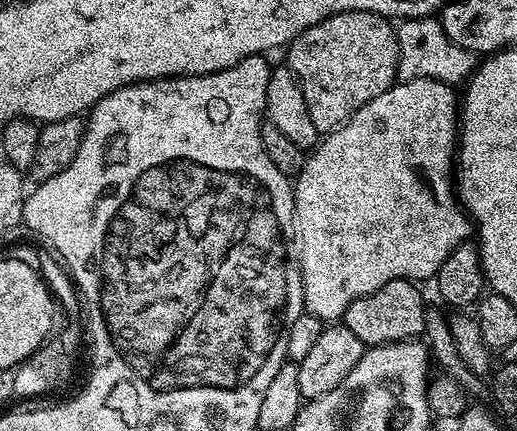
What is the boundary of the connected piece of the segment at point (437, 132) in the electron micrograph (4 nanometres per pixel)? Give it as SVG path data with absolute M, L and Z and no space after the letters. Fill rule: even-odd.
M417 79L407 82L396 82L394 87L391 87L385 93L381 93L377 97L373 97L373 101L369 101L361 109L357 109L357 113L347 122L341 124L337 130L328 131L322 136L321 142L306 156L305 162L298 175L293 179L293 190L295 193L295 226L297 228L297 254L299 256L299 268L303 270L303 306L306 314L315 315L324 321L339 321L342 320L345 309L349 309L349 305L353 305L353 301L357 301L361 297L365 297L369 293L373 293L377 289L381 289L385 285L389 285L389 281L397 281L398 279L409 279L412 281L420 281L419 279L430 280L438 275L441 265L445 265L445 261L449 257L449 253L453 253L453 249L457 249L462 243L468 242L467 223L469 227L469 216L461 206L456 188L453 186L453 160L457 155L457 124L461 119L461 107L457 102L456 88L449 83L443 83L440 80L433 79Z

